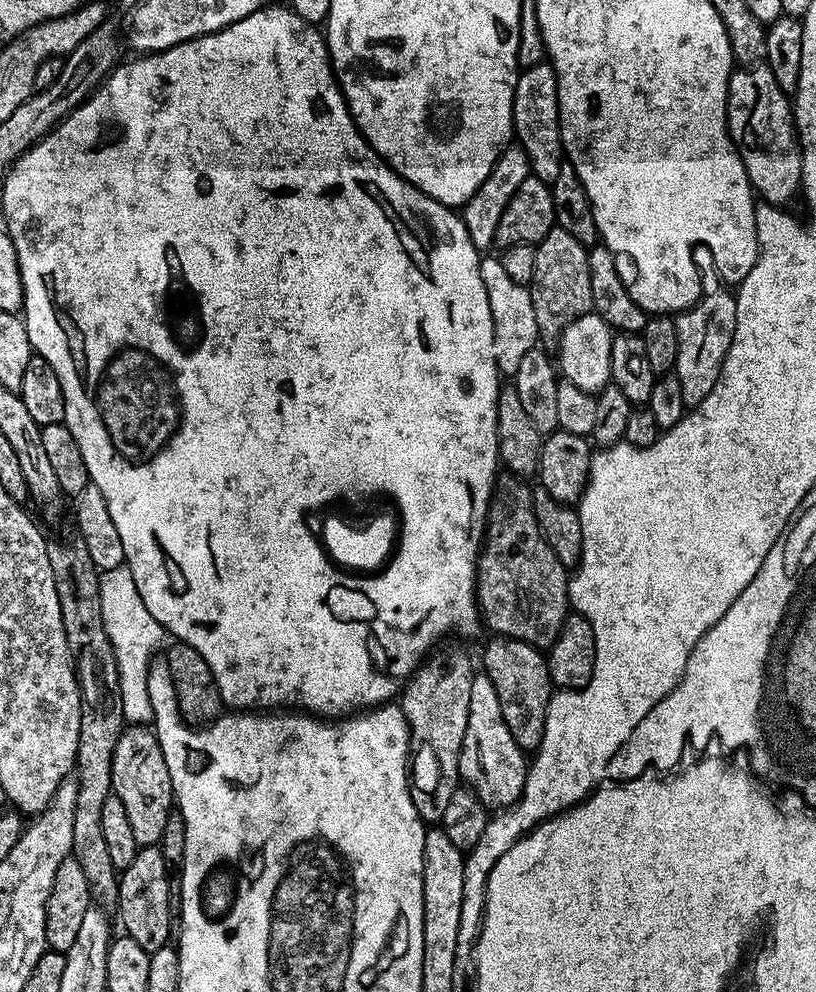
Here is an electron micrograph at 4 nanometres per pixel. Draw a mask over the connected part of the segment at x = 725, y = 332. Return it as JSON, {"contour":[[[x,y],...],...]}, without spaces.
{"contour":[[[731,291],[708,292],[701,295],[699,302],[693,308],[679,313],[675,317],[676,329],[678,330],[678,354],[680,359],[676,361],[674,374],[678,382],[682,382],[682,398],[686,398],[689,406],[695,406],[706,398],[710,390],[714,389],[714,382],[720,380],[722,362],[730,350],[730,342],[734,338],[734,326],[736,325],[736,298]]]}

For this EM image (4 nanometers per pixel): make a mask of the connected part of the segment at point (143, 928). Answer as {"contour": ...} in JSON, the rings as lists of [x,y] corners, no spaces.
{"contour":[[[141,847],[134,854],[134,862],[126,866],[118,876],[120,893],[115,907],[120,908],[120,924],[123,935],[134,938],[142,950],[151,953],[169,947],[170,934],[170,887],[167,862],[159,847]]]}

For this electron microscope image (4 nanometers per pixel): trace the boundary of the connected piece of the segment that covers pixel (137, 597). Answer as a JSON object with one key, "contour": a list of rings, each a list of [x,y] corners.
{"contour":[[[127,564],[100,573],[100,597],[102,622],[116,655],[122,690],[122,714],[129,725],[151,725],[154,717],[150,693],[146,691],[146,674],[153,656],[157,655],[159,648],[156,647],[165,643],[165,630],[154,618],[154,614],[146,610],[146,602],[142,602],[142,594],[138,594],[138,586],[134,586],[134,574],[130,574]]]}

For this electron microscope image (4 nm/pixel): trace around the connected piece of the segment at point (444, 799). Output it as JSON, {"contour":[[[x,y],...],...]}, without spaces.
{"contour":[[[441,643],[424,657],[398,696],[408,723],[412,801],[428,826],[441,823],[450,796],[461,783],[460,751],[462,738],[466,738],[466,718],[470,714],[472,660],[458,645],[448,643]]]}

